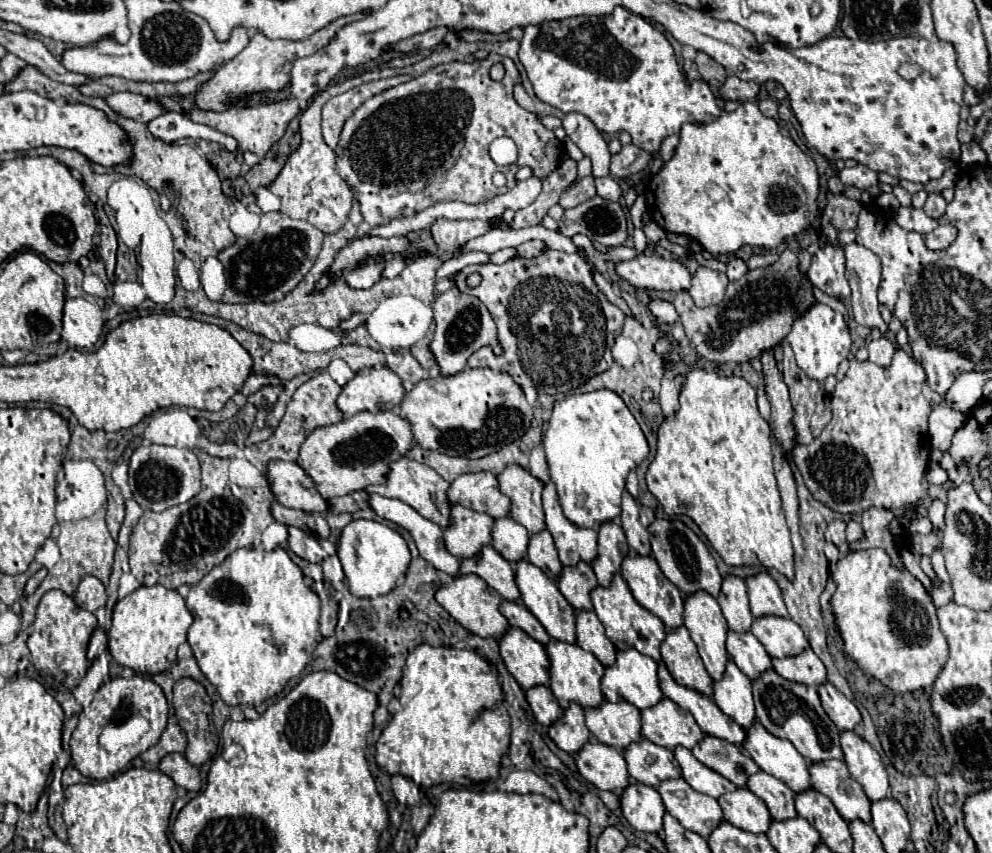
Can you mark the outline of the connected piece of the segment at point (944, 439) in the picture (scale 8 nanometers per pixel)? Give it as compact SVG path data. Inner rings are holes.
M938 404L932 414L930 414L930 440L932 440L932 448L936 450L948 450L954 438L954 432L958 432L958 428L962 428L962 424L966 424L968 416L946 406L946 404Z

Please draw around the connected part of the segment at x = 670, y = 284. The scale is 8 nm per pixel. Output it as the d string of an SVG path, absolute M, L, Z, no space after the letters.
M638 254L632 260L616 262L616 274L638 290L688 290L692 274L678 260L664 260L656 254Z

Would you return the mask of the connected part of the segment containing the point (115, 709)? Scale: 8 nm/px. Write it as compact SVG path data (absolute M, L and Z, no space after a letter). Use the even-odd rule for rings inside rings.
M140 674L132 678L114 678L104 684L96 692L94 702L78 714L78 726L70 740L72 760L84 776L106 780L154 746L166 728L166 720L168 704L162 688L154 680Z

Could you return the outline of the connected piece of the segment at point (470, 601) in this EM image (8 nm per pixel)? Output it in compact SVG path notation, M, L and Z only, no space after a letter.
M458 574L452 578L450 584L442 584L438 588L438 592L434 594L434 598L438 600L438 604L458 622L462 624L466 630L484 636L484 638L498 638L508 630L508 620L500 614L498 606L502 602L502 598L498 596L498 592L494 592L494 588L490 588L480 576L474 574Z

